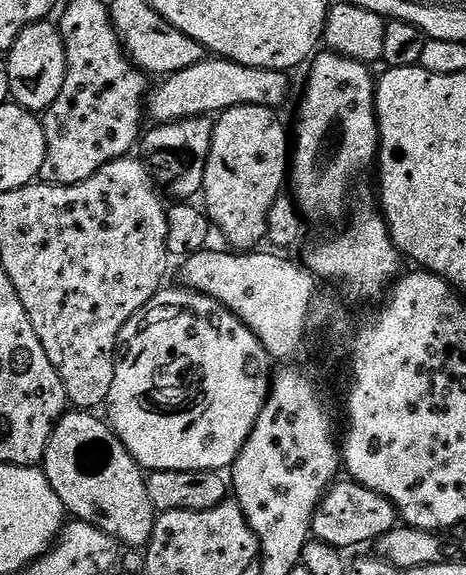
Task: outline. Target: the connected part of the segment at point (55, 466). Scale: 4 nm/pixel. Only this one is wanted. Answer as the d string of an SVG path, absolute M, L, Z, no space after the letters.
M74 409L59 420L47 443L42 462L44 476L69 516L110 533L127 548L143 548L153 535L158 514L150 501L147 476L111 426L92 415Z

